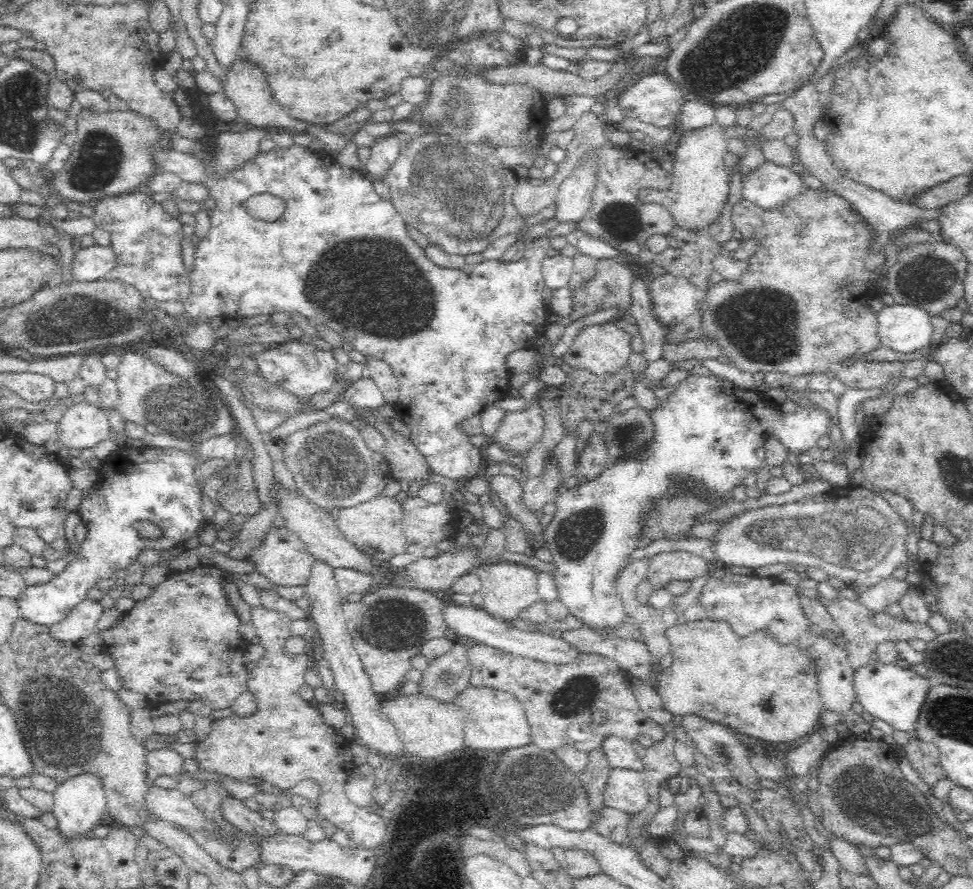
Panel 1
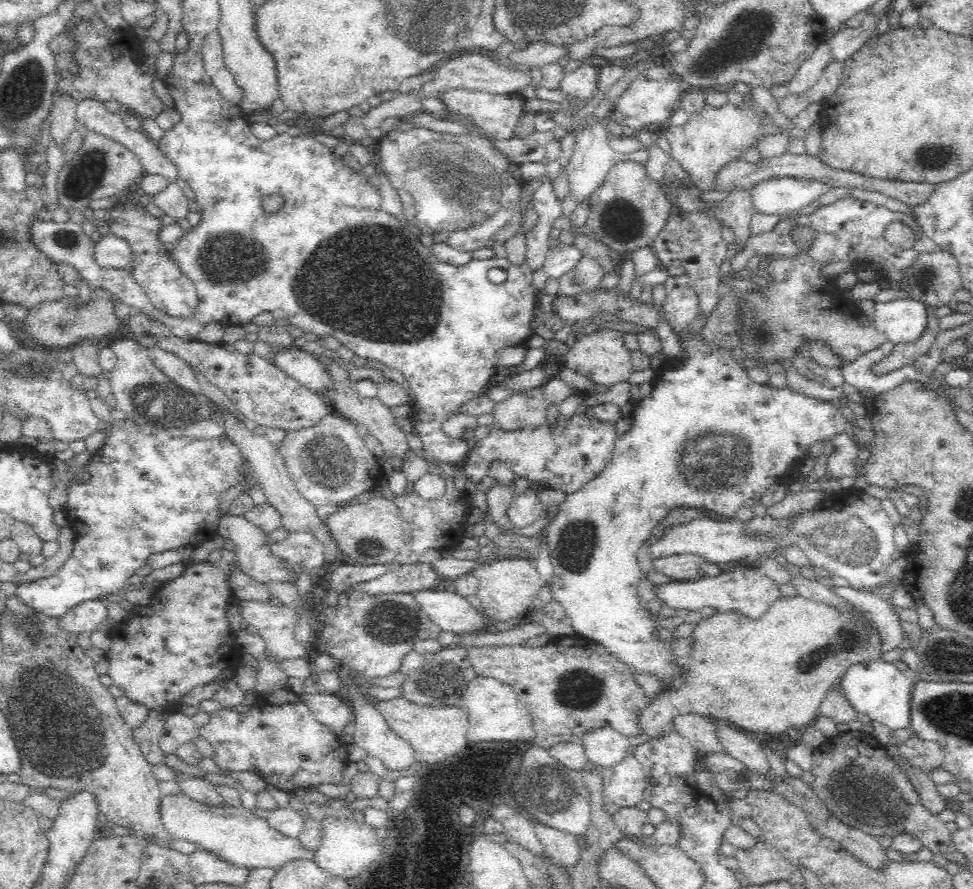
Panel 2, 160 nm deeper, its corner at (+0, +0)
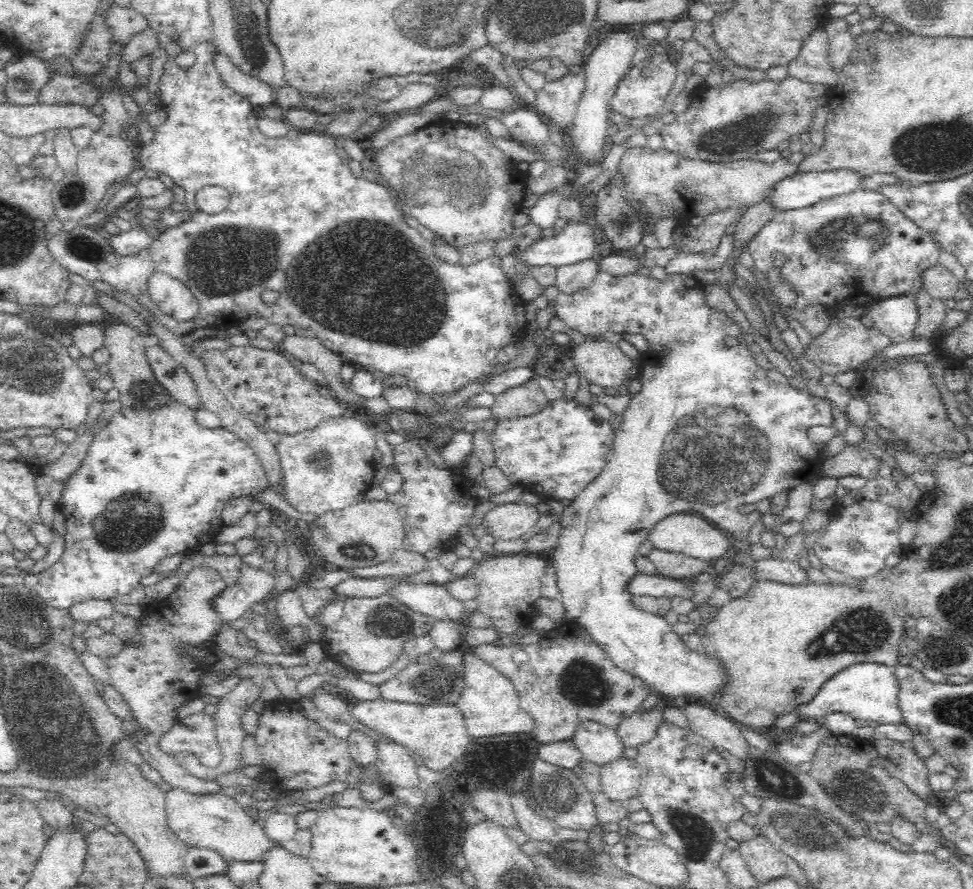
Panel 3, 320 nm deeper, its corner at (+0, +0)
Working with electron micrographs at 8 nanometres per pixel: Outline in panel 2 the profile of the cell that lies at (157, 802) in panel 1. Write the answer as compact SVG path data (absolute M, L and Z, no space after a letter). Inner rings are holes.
M172 791L162 795L159 813L162 824L173 839L190 841L238 867L280 870L288 862L314 861L316 858L316 850L306 849L300 843L299 837L289 837L274 830L267 820L257 817L254 810L248 810L242 806L210 807L194 801L187 794Z

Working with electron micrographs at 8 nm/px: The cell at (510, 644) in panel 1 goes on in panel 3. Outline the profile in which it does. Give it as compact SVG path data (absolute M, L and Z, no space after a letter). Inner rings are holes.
M433 581L420 585L402 584L390 594L412 610L430 615L435 621L449 620L463 626L470 614L464 608L464 601L456 599L445 585Z

